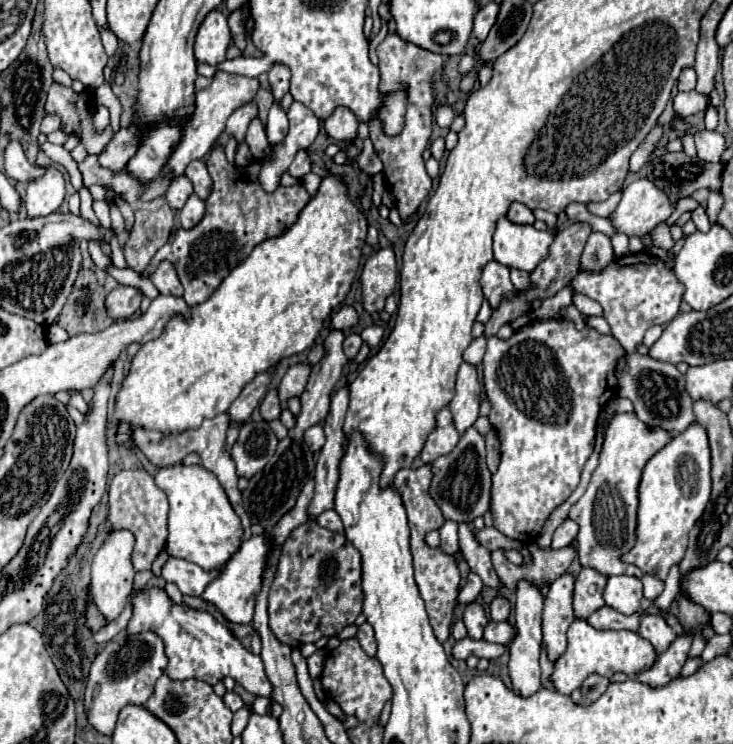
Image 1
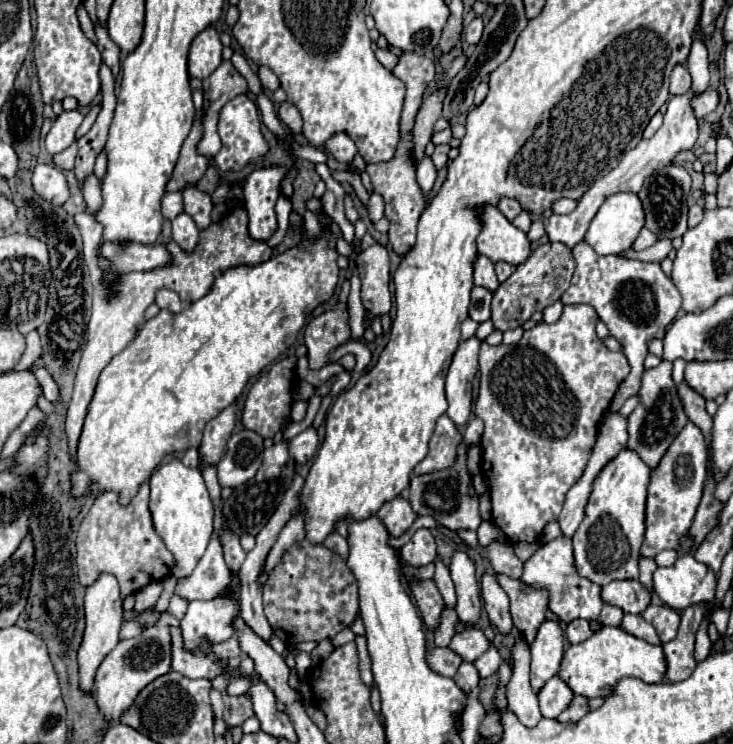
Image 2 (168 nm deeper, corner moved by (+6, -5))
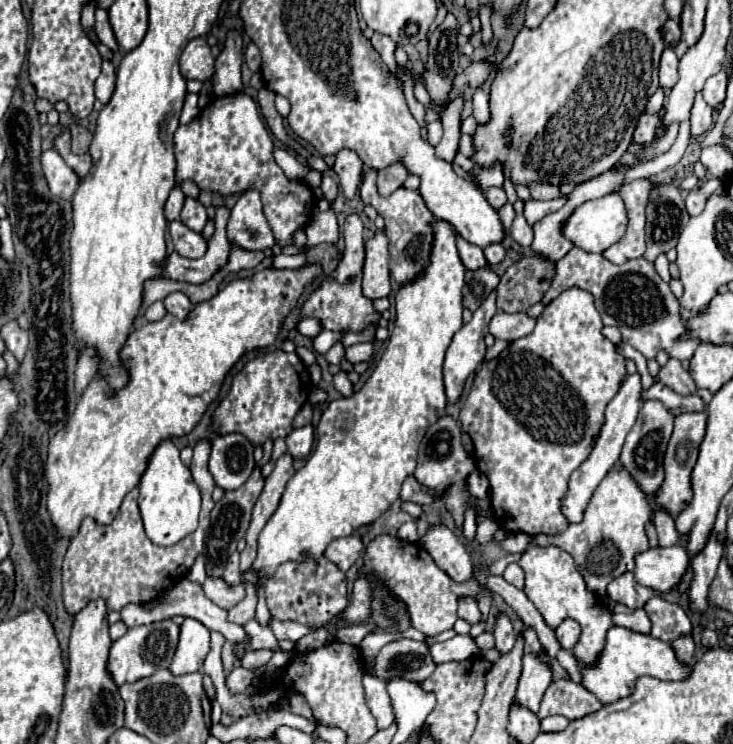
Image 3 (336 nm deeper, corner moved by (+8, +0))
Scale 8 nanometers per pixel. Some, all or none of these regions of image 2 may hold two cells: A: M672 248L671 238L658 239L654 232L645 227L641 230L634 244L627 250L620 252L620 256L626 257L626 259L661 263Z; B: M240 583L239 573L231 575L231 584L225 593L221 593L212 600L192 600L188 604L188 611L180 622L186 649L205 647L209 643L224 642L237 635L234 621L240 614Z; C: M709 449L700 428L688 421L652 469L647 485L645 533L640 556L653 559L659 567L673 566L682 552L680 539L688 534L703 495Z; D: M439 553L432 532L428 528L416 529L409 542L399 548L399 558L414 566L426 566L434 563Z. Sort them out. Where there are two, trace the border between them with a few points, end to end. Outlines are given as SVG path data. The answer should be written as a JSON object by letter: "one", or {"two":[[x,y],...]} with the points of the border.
{"A":{"two":[[659,240],[641,250],[631,247]]},"B":"one","C":{"two":[[679,554],[674,549],[664,549],[653,559]]},"D":"one"}

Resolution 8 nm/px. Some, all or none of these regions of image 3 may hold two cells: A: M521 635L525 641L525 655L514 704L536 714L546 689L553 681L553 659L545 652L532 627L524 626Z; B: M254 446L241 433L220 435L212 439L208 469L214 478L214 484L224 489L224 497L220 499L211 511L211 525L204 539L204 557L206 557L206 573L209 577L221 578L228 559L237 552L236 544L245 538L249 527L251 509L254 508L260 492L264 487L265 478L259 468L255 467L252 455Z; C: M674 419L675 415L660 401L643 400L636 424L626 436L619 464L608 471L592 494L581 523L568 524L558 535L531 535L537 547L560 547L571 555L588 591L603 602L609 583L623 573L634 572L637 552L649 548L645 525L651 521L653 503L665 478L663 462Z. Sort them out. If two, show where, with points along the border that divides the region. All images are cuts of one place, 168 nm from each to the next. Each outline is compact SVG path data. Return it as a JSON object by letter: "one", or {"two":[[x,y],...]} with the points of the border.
{"A":{"two":[[525,654],[533,653],[540,661],[550,664]]},"B":{"two":[[255,467],[241,485],[226,492]]},"C":{"two":[[620,463],[639,490],[652,503]]}}

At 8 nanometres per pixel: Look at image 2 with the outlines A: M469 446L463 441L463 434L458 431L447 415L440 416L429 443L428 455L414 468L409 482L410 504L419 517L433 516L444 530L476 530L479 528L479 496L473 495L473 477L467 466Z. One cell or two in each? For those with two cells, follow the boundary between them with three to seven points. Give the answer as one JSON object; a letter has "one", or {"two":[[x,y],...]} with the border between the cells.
{"A":{"two":[[462,441],[456,446],[453,462],[448,467],[413,475]]}}

